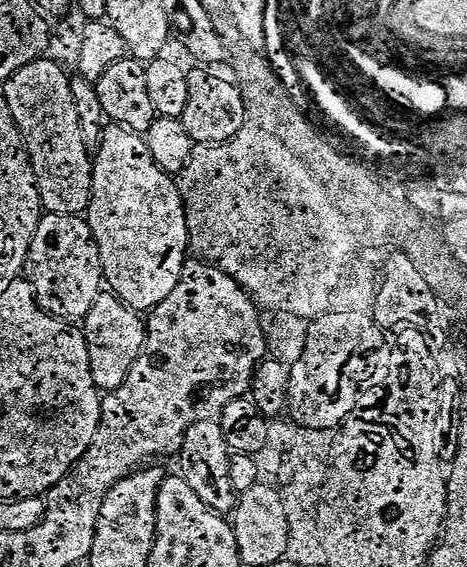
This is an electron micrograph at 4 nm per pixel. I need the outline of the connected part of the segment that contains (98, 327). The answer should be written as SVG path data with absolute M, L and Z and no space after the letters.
M101 293L97 301L93 301L93 309L89 309L86 319L82 320L81 332L89 349L93 381L100 392L122 392L133 363L143 356L143 347L147 343L148 331L144 316L132 307L126 307L114 293Z

